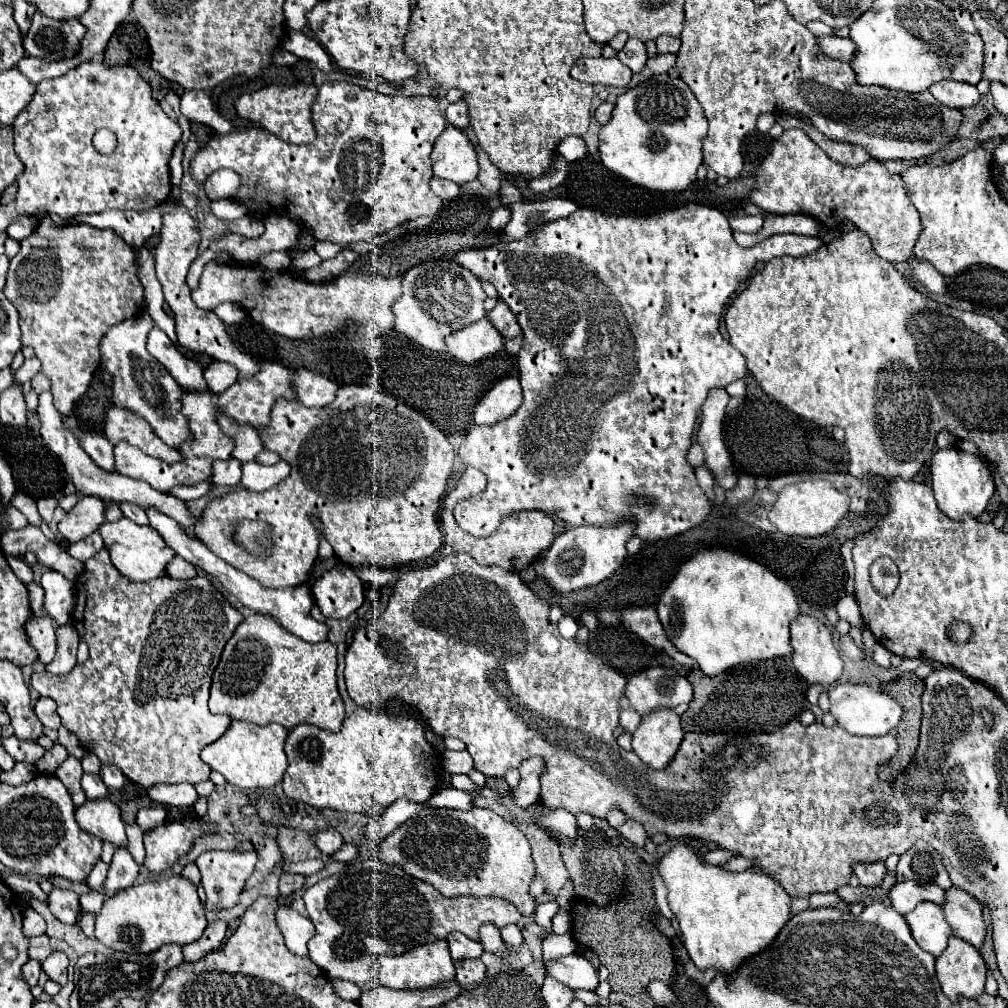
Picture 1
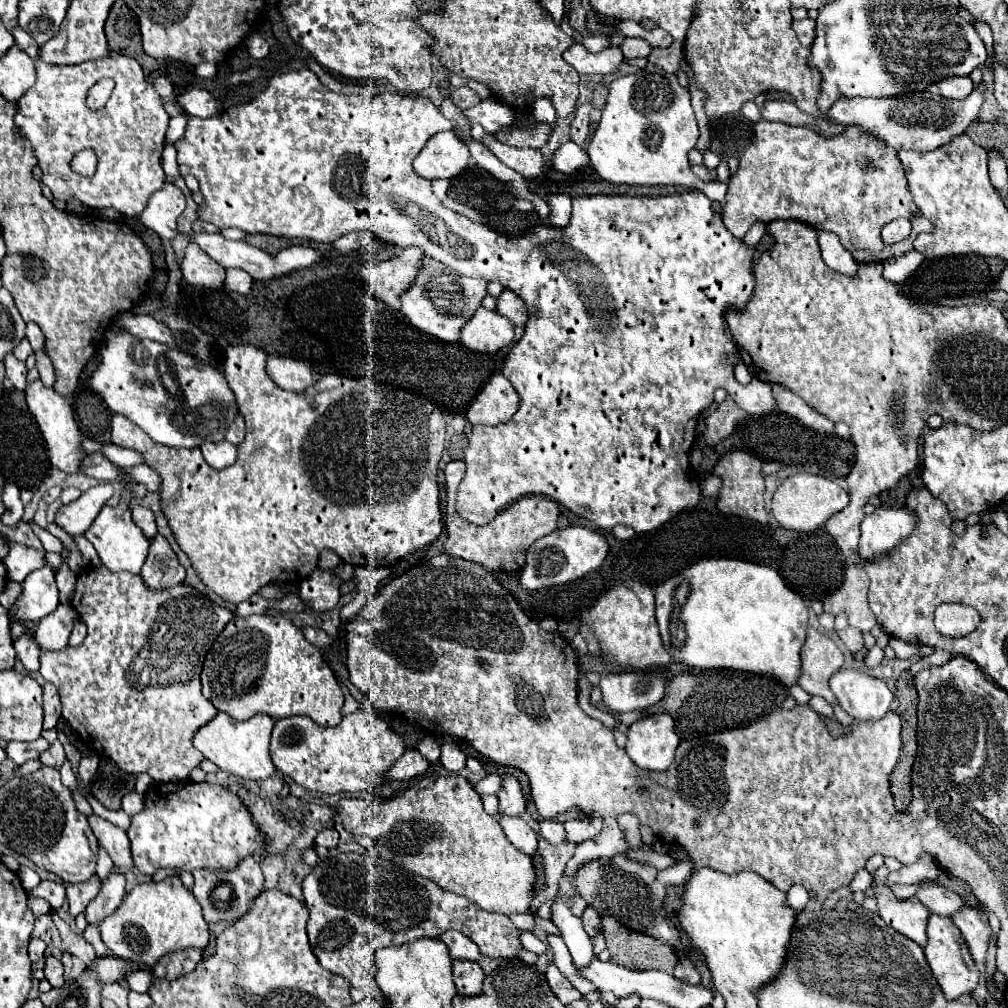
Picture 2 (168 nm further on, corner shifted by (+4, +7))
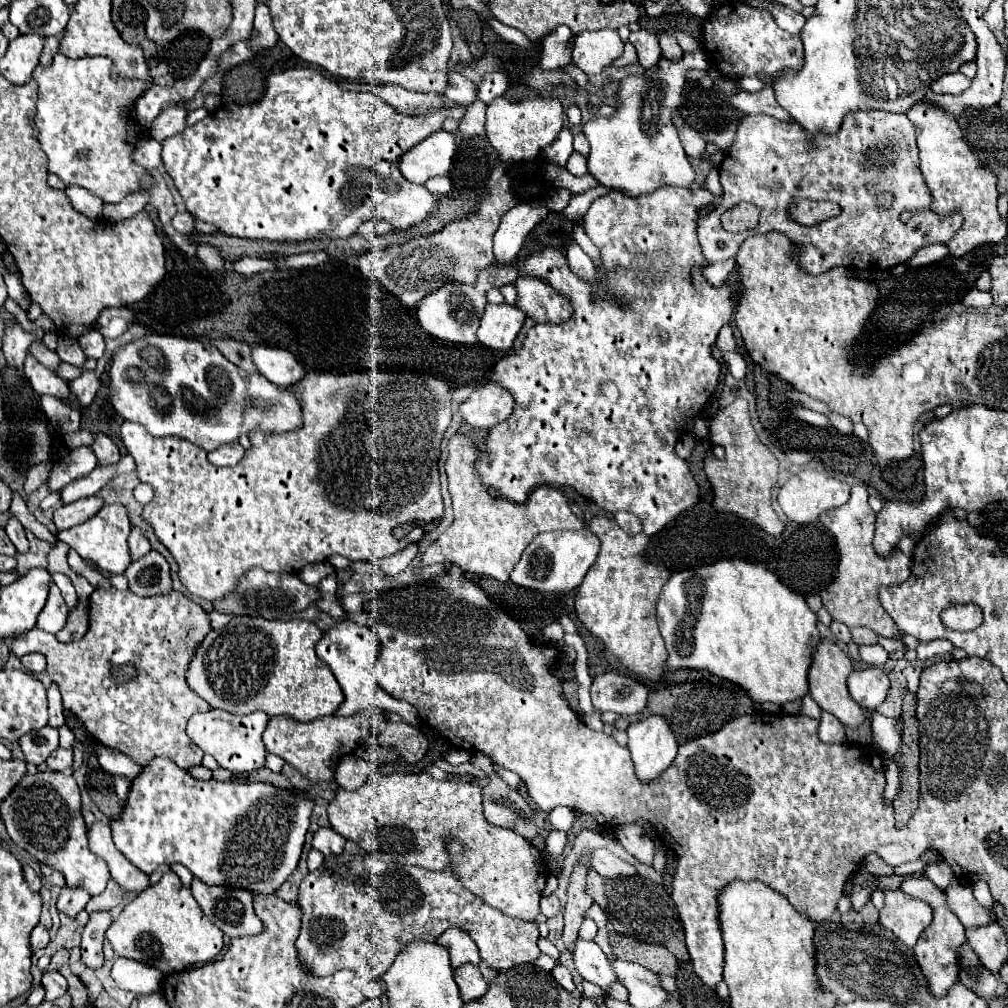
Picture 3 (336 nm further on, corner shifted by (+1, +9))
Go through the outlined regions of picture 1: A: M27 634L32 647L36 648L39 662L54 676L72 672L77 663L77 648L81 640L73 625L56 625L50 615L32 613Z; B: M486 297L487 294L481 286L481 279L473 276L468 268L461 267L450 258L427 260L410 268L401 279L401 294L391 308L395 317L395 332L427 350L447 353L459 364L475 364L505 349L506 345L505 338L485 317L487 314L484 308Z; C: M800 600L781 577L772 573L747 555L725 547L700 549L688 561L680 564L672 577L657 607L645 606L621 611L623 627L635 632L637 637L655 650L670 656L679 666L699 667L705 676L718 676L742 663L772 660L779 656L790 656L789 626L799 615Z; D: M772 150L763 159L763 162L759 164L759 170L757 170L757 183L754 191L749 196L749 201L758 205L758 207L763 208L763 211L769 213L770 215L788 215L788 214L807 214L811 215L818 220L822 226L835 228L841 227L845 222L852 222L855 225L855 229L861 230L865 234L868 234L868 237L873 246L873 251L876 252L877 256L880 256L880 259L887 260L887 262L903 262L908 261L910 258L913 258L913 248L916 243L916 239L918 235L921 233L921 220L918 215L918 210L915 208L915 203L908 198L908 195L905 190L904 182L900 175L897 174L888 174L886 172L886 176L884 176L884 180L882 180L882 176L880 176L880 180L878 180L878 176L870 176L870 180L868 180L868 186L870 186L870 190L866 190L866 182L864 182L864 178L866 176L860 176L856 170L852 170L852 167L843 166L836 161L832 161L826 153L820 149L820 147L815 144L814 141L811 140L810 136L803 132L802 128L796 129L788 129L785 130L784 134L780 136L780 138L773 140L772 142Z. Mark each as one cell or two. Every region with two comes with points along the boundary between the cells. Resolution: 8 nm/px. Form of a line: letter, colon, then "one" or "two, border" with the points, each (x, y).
A: two, border (59, 626), (55, 632), (55, 655), (47, 665)
B: two, border (484, 317), (447, 335), (443, 339), (445, 352)
C: two, border (656, 608), (656, 613), (667, 638), (681, 652), (689, 655), (696, 665)
D: one

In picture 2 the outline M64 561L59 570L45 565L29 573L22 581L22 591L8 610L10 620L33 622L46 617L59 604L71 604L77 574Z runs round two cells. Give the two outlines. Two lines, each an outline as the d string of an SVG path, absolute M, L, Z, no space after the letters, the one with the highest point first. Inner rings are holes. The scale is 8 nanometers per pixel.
M64 561L55 574L61 604L71 604L77 583L77 574L68 566Z
M45 565L26 576L21 584L20 596L8 610L10 620L37 624L56 610L61 602L55 574L51 566Z

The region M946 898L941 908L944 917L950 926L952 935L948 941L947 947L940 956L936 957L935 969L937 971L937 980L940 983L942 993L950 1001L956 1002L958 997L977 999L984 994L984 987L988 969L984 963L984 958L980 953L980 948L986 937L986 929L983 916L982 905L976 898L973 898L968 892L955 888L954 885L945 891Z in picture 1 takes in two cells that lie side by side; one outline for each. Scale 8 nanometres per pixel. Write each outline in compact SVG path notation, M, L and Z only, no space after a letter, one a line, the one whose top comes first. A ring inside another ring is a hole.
M954 885L945 893L941 908L952 935L980 949L987 934L982 905L971 894Z
M950 935L947 947L944 952L940 953L940 956L936 957L935 961L936 976L942 993L953 1002L956 1002L960 996L977 999L978 996L984 994L984 984L989 969L984 962L979 948L973 947L972 944L965 942L962 938Z

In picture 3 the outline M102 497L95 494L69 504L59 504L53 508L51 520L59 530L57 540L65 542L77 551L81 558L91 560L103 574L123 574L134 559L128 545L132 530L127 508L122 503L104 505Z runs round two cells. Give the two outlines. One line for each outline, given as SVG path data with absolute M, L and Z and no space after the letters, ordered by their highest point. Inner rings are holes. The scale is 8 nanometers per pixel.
M95 494L69 504L59 504L53 508L51 520L59 532L89 521L104 506L102 497Z
M113 503L104 505L89 521L58 532L56 536L57 540L65 542L66 545L77 551L83 560L91 560L103 571L103 574L111 575L125 573L127 567L134 561L128 545L131 530L127 508L122 503Z

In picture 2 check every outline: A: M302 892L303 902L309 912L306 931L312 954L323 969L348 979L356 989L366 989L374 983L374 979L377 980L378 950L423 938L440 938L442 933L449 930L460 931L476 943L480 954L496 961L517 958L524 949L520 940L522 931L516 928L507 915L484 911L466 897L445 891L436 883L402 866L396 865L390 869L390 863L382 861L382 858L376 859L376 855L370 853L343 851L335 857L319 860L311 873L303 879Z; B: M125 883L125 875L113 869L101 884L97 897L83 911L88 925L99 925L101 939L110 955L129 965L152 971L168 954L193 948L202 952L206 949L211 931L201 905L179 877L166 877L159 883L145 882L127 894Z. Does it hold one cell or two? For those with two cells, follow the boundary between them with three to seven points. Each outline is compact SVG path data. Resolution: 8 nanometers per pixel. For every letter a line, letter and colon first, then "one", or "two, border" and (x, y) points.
A: one
B: two, border (126, 894), (120, 904), (99, 925)

